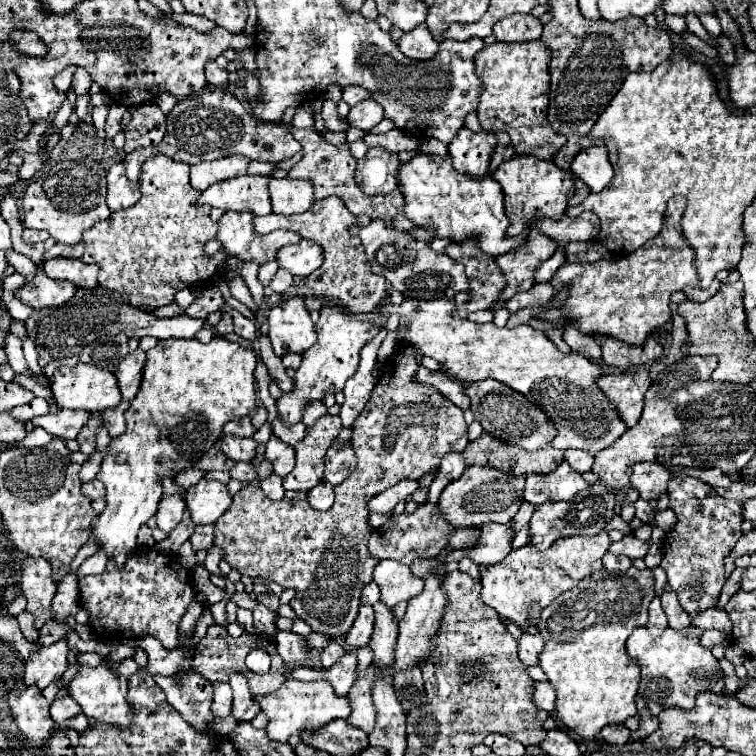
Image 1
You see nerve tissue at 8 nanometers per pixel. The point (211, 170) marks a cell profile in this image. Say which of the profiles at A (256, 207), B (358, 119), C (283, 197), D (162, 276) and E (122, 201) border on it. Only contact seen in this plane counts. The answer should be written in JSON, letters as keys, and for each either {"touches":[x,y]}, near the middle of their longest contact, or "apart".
{"A":{"touches":[221,181]},"B":"apart","C":"apart","D":{"touches":[189,181]},"E":"apart"}

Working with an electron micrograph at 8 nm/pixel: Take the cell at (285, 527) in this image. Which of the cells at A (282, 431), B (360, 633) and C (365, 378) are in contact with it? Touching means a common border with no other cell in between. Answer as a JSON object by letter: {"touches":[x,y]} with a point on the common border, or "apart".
{"A":"apart","B":{"touches":[353,623]},"C":{"touches":[364,404]}}

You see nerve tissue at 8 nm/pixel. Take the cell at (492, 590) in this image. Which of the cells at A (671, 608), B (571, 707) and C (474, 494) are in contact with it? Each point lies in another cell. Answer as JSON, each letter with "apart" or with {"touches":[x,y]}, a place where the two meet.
{"A":"apart","B":{"touches":[565,591]},"C":"apart"}

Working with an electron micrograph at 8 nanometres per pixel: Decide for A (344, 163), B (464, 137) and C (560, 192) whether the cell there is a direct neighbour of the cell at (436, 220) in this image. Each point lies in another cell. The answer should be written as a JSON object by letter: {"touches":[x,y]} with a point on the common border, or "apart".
{"A":{"touches":[403,207]},"B":{"touches":[464,174]},"C":{"touches":[503,207]}}

